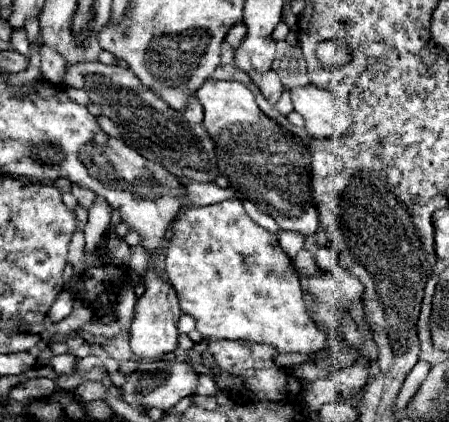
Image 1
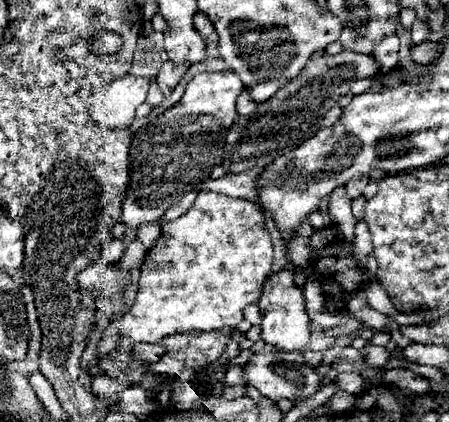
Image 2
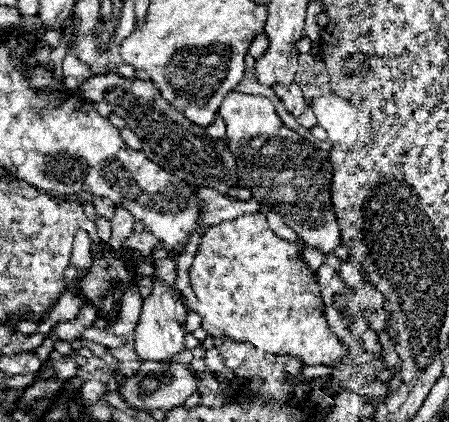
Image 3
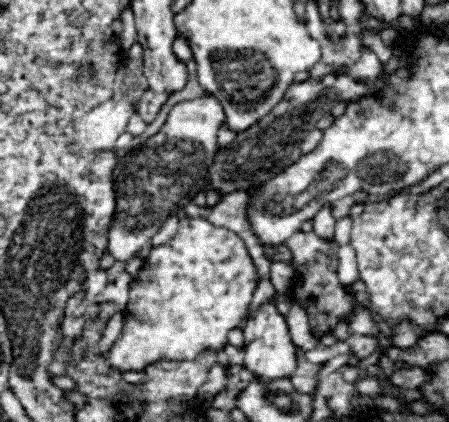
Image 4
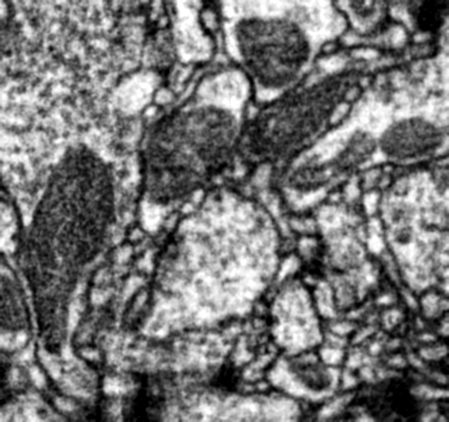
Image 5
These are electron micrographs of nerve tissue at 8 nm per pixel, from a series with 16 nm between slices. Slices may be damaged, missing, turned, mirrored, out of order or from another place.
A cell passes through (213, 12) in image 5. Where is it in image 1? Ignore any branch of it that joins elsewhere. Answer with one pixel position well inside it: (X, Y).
(236, 34)

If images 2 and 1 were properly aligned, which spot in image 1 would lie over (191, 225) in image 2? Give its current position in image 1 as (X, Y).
(248, 234)

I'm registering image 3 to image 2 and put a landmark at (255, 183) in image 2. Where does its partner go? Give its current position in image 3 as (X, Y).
(207, 205)

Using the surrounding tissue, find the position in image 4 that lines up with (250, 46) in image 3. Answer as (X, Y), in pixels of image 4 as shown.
(190, 51)

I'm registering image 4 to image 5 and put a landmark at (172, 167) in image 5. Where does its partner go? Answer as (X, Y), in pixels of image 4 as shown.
(144, 196)

